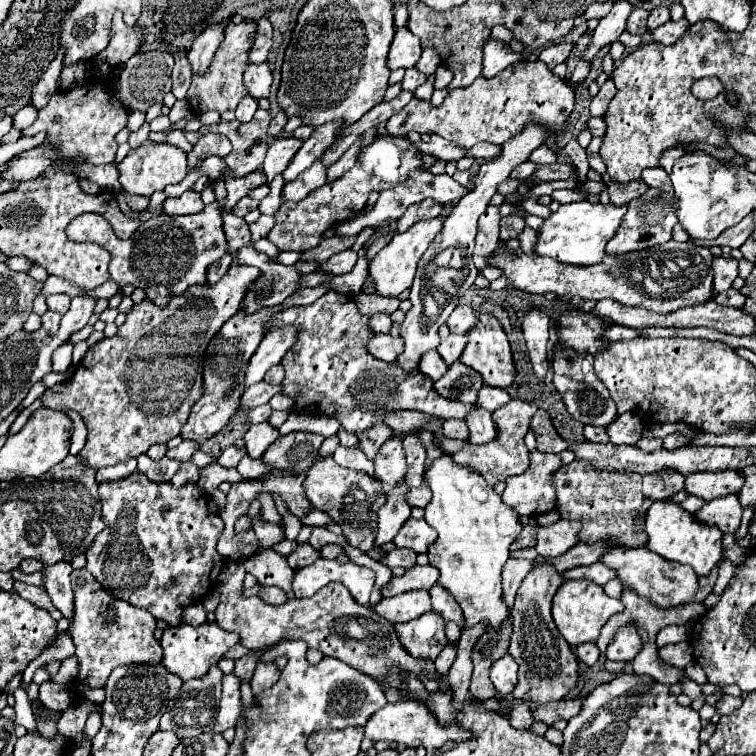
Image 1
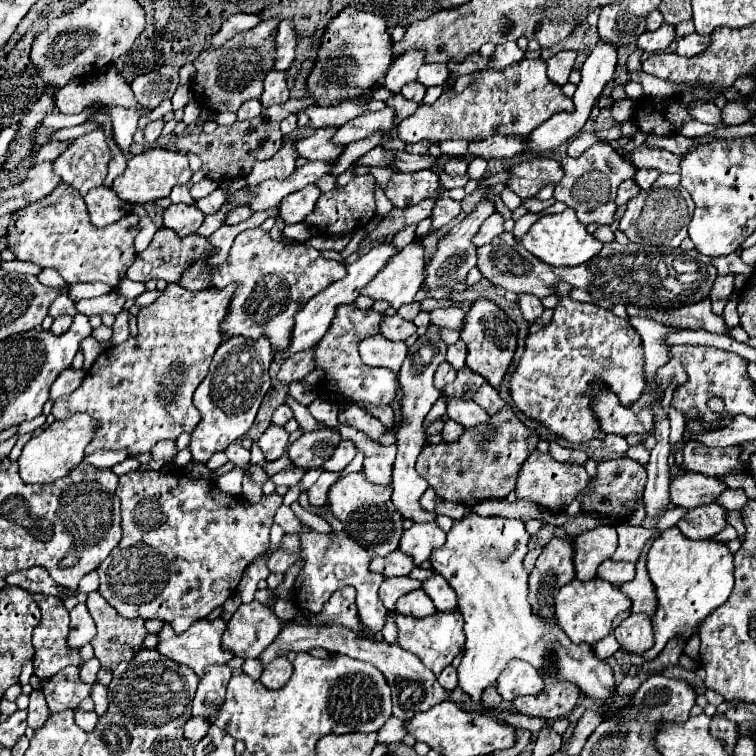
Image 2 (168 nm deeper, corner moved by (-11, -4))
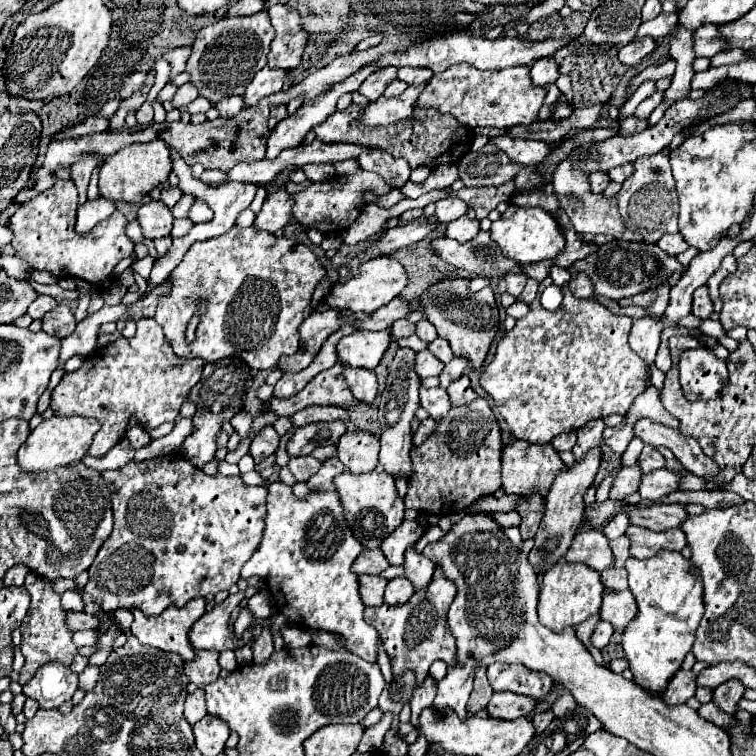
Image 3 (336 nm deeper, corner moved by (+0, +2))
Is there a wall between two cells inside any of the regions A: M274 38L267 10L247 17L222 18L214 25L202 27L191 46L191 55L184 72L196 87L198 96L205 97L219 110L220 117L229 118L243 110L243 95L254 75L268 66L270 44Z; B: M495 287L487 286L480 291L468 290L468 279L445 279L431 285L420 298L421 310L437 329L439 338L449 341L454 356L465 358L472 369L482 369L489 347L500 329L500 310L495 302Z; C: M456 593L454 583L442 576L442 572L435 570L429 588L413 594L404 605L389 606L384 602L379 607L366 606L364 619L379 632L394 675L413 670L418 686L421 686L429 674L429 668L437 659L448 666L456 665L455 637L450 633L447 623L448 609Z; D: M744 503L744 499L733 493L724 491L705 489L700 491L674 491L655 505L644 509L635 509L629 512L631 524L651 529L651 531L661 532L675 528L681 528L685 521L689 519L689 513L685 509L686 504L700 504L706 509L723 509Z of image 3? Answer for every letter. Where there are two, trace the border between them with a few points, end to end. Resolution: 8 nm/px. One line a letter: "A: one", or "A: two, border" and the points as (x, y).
A: two, border (241, 96), (226, 96), (214, 106)
B: one
C: one
D: two, border (657, 503), (680, 502), (685, 504)

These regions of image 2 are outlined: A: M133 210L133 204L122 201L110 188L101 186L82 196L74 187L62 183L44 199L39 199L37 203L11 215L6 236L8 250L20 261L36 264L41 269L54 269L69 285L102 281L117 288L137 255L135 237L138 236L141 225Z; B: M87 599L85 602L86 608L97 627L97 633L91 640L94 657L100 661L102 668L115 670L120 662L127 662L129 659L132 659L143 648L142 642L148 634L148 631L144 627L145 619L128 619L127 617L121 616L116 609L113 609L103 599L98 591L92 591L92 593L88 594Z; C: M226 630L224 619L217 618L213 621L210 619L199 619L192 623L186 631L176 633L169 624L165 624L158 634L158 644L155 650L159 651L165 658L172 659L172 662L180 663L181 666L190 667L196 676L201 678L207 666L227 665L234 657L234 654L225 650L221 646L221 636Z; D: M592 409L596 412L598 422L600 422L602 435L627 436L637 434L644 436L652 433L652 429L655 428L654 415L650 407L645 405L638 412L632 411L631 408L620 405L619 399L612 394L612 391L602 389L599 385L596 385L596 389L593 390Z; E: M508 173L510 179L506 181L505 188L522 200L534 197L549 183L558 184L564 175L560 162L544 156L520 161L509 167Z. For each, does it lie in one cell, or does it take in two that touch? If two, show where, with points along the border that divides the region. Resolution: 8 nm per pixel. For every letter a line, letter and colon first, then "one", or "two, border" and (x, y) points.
A: two, border (84, 196), (83, 199), (89, 220), (97, 227), (110, 224), (125, 214), (132, 212)
B: one
C: one
D: one
E: one

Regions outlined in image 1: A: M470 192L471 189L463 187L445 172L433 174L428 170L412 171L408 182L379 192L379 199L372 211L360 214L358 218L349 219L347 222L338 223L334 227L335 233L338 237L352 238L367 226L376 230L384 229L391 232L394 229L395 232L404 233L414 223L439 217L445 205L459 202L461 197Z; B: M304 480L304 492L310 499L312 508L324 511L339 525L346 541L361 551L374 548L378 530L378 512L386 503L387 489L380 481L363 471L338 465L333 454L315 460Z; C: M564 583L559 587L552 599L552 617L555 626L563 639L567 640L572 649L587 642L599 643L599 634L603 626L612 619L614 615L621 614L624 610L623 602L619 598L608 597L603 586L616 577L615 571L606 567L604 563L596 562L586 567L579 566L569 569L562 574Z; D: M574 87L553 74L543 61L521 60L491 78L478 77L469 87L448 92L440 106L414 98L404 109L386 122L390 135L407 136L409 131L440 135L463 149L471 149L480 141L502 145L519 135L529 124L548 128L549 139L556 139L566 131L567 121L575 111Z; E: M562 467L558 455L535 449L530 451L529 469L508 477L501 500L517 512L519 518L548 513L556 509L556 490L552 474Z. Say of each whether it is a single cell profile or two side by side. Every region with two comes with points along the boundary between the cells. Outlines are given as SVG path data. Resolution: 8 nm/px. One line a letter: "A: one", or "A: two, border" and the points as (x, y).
A: two, border (443, 206), (430, 197), (414, 202), (395, 222), (394, 229)
B: one
C: two, border (564, 581), (586, 578), (602, 587)
D: one
E: one

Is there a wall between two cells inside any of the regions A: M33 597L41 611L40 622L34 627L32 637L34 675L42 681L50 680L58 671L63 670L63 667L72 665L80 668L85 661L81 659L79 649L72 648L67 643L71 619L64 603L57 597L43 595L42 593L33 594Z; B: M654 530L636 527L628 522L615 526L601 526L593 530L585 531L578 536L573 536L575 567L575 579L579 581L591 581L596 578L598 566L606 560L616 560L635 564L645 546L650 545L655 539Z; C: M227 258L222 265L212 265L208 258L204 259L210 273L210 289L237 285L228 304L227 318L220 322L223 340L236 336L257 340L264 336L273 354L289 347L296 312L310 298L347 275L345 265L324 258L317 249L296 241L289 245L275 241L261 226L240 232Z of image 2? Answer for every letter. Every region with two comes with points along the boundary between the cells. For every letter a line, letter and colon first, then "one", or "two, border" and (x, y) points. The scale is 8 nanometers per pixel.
A: one
B: two, border (616, 525), (617, 542), (611, 559)
C: one

